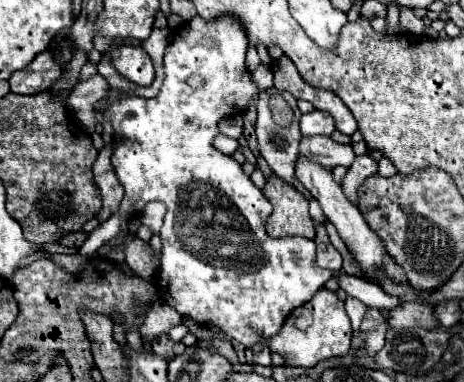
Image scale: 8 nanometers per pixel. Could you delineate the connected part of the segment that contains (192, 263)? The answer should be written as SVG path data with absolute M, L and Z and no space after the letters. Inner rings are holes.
M194 16L186 26L174 32L172 42L166 46L164 84L158 96L140 98L136 94L120 94L116 100L108 102L106 110L94 112L96 122L108 120L114 128L112 166L126 194L116 216L110 216L94 232L90 232L78 252L82 256L94 256L100 246L120 236L124 222L132 214L142 212L148 202L164 202L166 216L160 230L162 278L158 282L158 296L180 316L190 318L198 324L214 324L244 346L254 346L260 342L260 334L264 334L264 338L274 336L284 324L284 318L294 308L308 302L334 276L334 272L326 272L326 268L318 268L314 264L316 244L312 240L292 236L290 246L286 246L286 240L272 240L266 234L264 224L272 212L272 204L264 198L262 190L254 186L250 176L244 174L242 166L232 156L222 154L212 146L212 140L220 134L218 122L230 112L246 110L250 100L258 96L258 86L244 64L246 50L248 38L242 30L242 24L232 16L222 16L212 22ZM194 74L202 76L204 80L200 88L192 88L186 82ZM204 220L242 220L242 228Z

